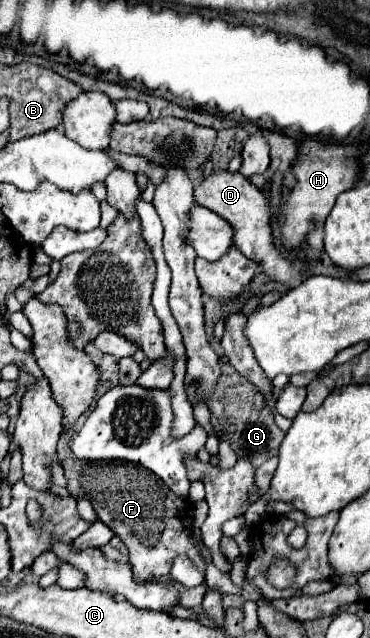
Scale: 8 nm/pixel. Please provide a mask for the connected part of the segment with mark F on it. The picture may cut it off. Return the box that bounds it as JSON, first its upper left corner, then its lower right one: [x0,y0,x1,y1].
[64,460,206,582]

